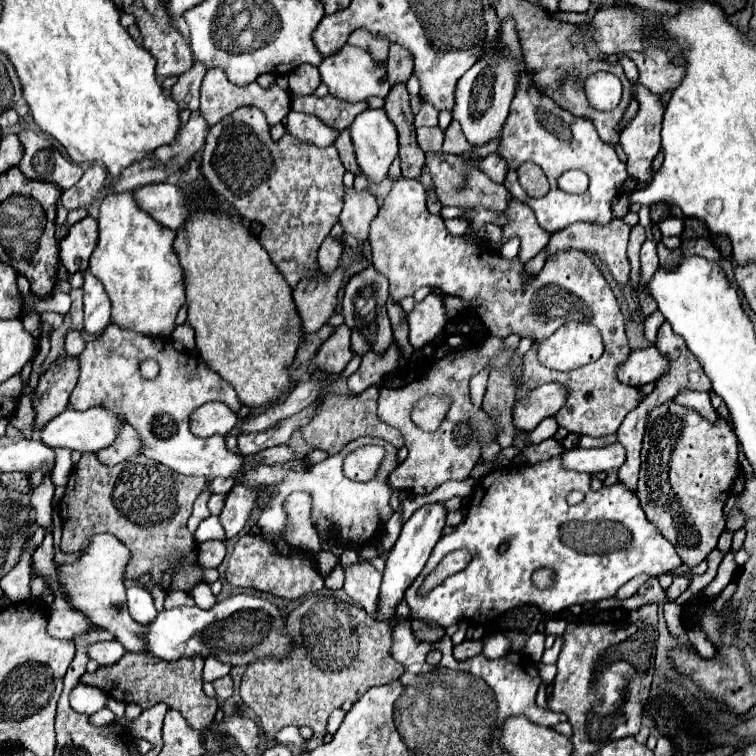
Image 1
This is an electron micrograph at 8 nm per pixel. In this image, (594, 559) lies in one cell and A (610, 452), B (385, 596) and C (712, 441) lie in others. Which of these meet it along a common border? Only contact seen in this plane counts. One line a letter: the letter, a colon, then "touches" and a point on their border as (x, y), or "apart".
A: touches (571, 470)
B: touches (423, 567)
C: touches (656, 528)

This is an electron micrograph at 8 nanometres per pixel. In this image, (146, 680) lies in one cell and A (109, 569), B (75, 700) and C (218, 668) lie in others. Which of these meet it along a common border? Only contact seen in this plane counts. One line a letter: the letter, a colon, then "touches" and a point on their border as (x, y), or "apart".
A: touches (134, 651)
B: touches (96, 687)
C: touches (202, 671)

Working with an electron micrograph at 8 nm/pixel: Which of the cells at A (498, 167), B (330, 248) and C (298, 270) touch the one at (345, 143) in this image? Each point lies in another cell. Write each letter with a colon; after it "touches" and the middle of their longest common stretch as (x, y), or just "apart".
A: apart
B: apart
C: touches (339, 157)

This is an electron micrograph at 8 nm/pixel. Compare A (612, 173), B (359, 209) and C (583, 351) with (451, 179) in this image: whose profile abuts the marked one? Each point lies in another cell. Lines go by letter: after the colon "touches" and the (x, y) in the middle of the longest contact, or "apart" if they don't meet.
A: touches (507, 190)
B: apart
C: apart

